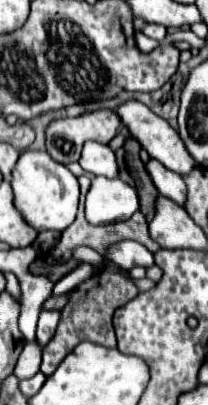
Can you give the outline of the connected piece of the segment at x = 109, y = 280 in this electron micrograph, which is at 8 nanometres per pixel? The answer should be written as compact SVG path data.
M99 271L99 275L93 275L91 279L77 285L69 295L67 305L61 311L61 321L57 325L53 339L43 349L41 371L45 375L51 375L59 367L59 363L73 351L73 347L77 347L81 341L91 341L91 343L97 343L103 347L115 347L117 341L115 341L111 317L113 317L115 309L119 309L121 305L125 305L127 301L137 297L137 293L139 293L139 289L133 285L133 281L129 277L107 273L107 271Z

